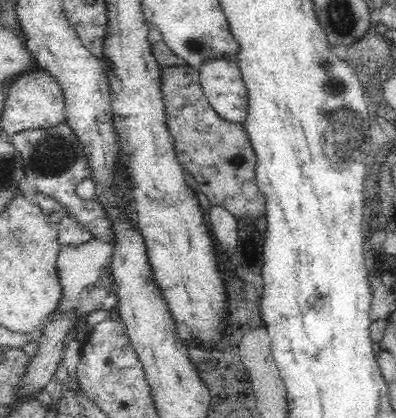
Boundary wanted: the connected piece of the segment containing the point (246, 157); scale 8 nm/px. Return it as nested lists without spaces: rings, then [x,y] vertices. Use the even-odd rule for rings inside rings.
[[[190,65],[162,68],[160,78],[163,102],[165,103],[165,118],[167,129],[173,141],[177,160],[181,162],[184,171],[187,171],[201,193],[210,201],[211,206],[220,206],[227,209],[237,220],[256,221],[265,217],[266,198],[257,186],[256,164],[257,153],[252,148],[245,126],[238,122],[229,122],[220,117],[206,99],[203,87],[199,81],[199,69]]]

